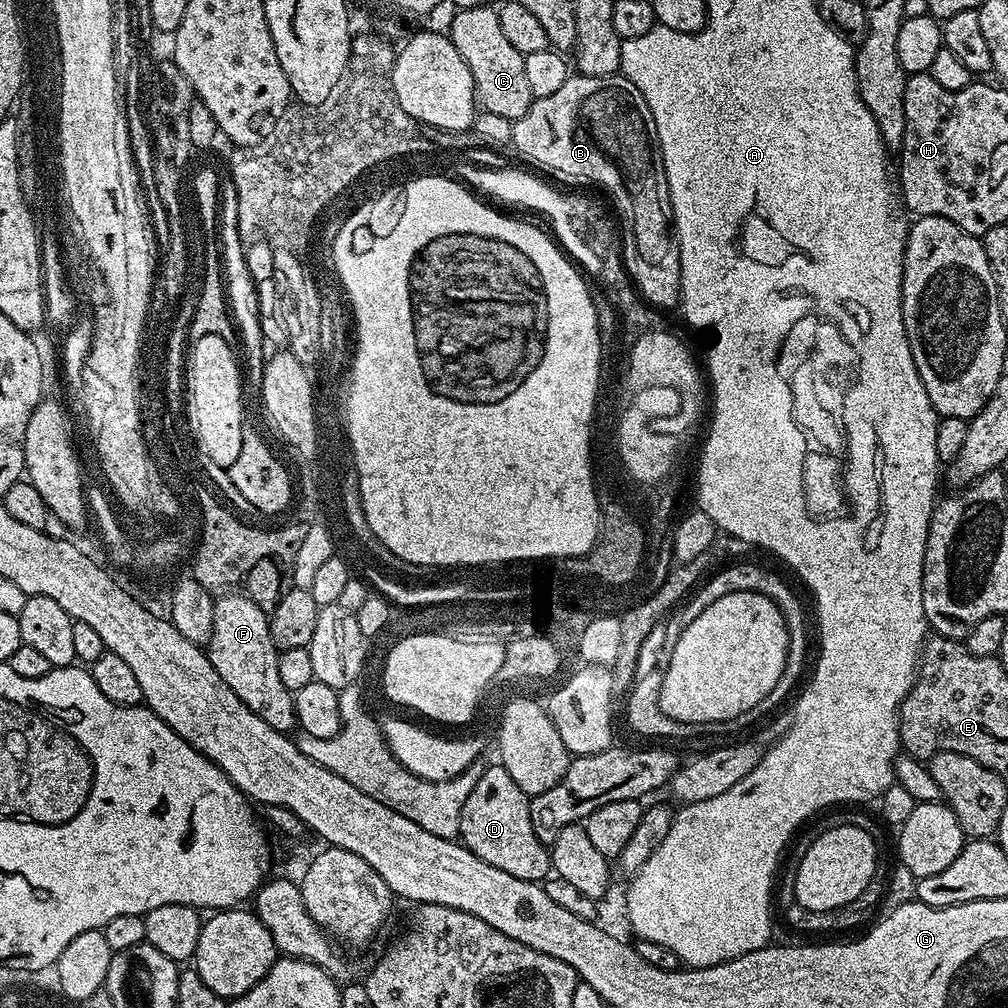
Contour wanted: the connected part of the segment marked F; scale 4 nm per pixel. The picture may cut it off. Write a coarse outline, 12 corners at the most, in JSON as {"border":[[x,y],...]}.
{"border":[[248,596],[214,603],[206,651],[222,682],[288,734],[293,693],[268,618]]}

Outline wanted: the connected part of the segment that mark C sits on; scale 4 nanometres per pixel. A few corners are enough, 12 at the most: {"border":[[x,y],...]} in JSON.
{"border":[[462,8],[450,39],[479,105],[517,120],[534,97],[497,9]]}

